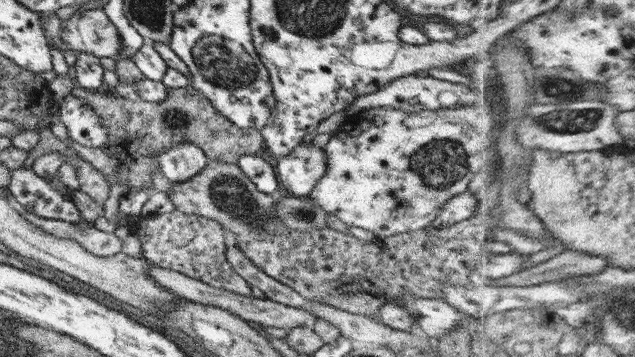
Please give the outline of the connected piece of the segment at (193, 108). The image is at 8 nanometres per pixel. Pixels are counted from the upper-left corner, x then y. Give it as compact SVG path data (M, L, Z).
M77 85L69 93L94 110L106 128L106 142L101 148L119 162L117 181L125 184L129 191L137 188L153 190L152 173L158 170L155 156L160 156L167 148L179 142L197 146L207 159L230 164L236 163L239 156L261 153L263 136L259 129L235 127L189 85L179 89L167 88L167 98L160 103L126 100L113 92L108 95L108 92L103 93L103 89L95 91Z

